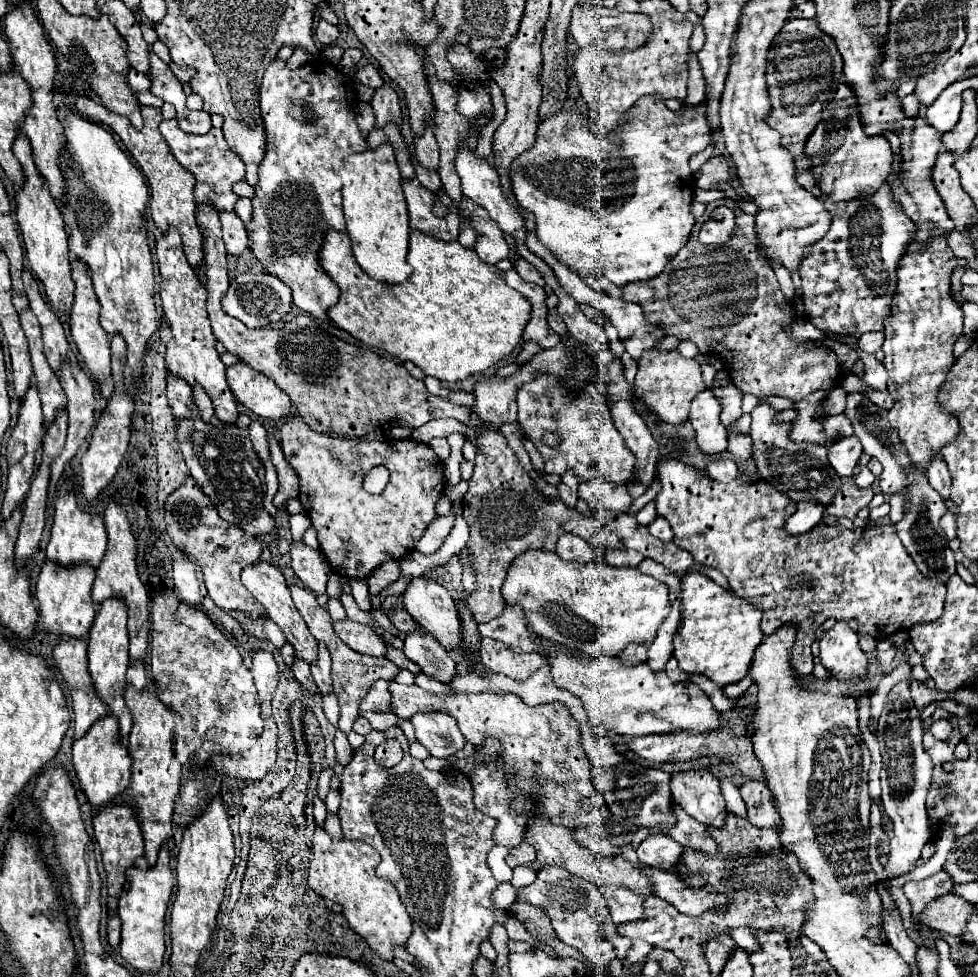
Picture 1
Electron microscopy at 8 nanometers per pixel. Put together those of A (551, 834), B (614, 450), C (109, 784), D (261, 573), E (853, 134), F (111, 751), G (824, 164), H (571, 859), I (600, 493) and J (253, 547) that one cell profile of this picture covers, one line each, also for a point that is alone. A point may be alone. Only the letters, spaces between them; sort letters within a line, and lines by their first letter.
A H
B
C F
D
E G
I
J

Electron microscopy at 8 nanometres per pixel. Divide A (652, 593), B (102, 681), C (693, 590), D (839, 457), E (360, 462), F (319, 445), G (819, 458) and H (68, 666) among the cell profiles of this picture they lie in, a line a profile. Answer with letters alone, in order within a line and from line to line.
A
B
C
D
E F
G
H

